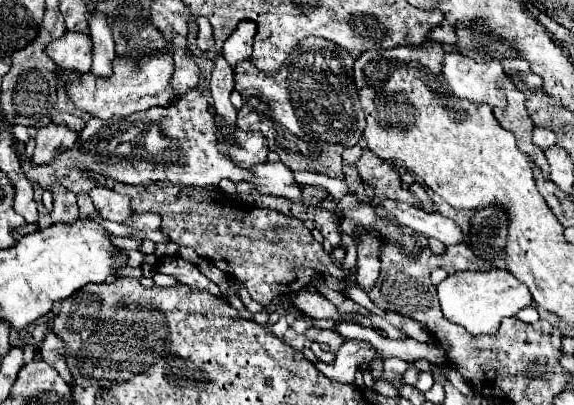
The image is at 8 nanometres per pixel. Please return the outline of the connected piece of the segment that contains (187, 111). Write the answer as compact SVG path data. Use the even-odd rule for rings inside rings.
M190 90L168 108L150 108L146 112L130 114L128 118L90 118L80 132L80 140L76 140L70 150L62 148L50 164L34 164L24 154L24 148L20 148L18 154L22 172L30 182L38 182L42 188L50 188L54 182L58 182L74 194L92 190L94 180L88 176L88 172L96 172L124 184L170 182L178 186L218 186L218 182L224 178L232 182L246 180L266 194L276 194L292 202L300 202L302 190L290 168L286 168L282 162L266 162L250 170L240 168L230 158L222 156L216 144L214 116L210 112L208 100L200 90ZM144 152L150 158L140 158Z

